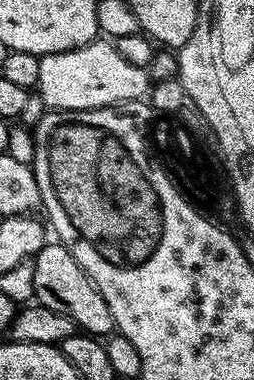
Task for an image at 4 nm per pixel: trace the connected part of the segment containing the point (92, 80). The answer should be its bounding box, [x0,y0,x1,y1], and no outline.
[36,40,131,110]

